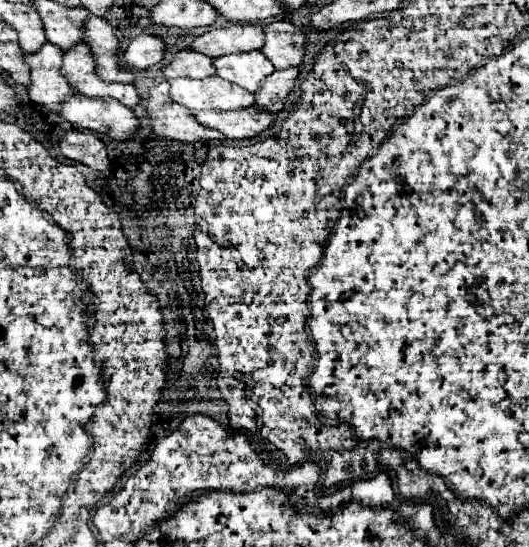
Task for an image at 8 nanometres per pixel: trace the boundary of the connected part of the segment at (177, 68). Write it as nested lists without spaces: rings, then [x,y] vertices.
[[[177,51],[171,61],[161,69],[165,79],[175,79],[175,77],[195,77],[203,79],[209,75],[215,75],[215,69],[211,65],[211,59],[203,53],[197,51]]]

